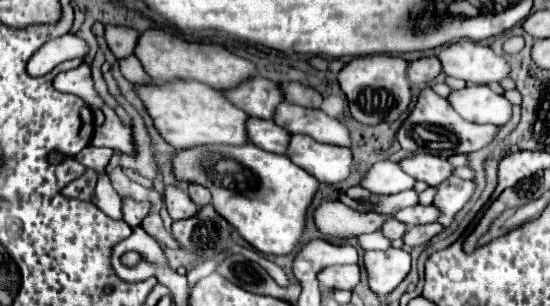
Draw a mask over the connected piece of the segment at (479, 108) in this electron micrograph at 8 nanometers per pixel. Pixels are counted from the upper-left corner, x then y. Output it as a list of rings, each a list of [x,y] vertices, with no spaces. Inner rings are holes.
[[[472,85],[450,93],[448,101],[468,121],[506,125],[512,117],[512,103],[494,93],[488,85]]]

